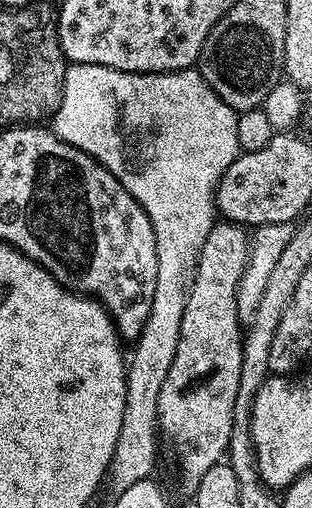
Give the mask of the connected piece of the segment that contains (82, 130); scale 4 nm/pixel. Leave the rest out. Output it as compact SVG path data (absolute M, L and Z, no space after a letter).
M69 64L65 69L65 85L63 86L63 98L59 110L51 117L52 131L63 142L67 142L76 148L82 148L86 154L93 156L114 178L117 179L143 206L147 218L153 227L155 234L155 250L157 251L157 277L155 278L155 294L151 298L151 310L147 314L147 322L143 326L140 336L132 345L133 357L127 360L125 373L125 405L123 406L123 424L119 430L119 442L115 442L115 454L111 465L111 480L117 490L125 489L140 480L148 480L154 475L153 463L157 460L157 440L159 441L159 429L157 426L157 407L159 406L159 390L163 390L163 378L167 378L167 370L171 370L171 362L175 362L175 350L179 346L181 337L181 319L185 309L187 289L191 283L191 277L197 271L197 255L201 252L201 243L207 238L207 234L213 229L215 223L214 191L217 183L229 166L238 158L241 152L239 146L239 134L237 133L238 113L231 106L227 106L207 86L200 71L186 70L183 72L124 72L114 68L106 68L98 64Z

